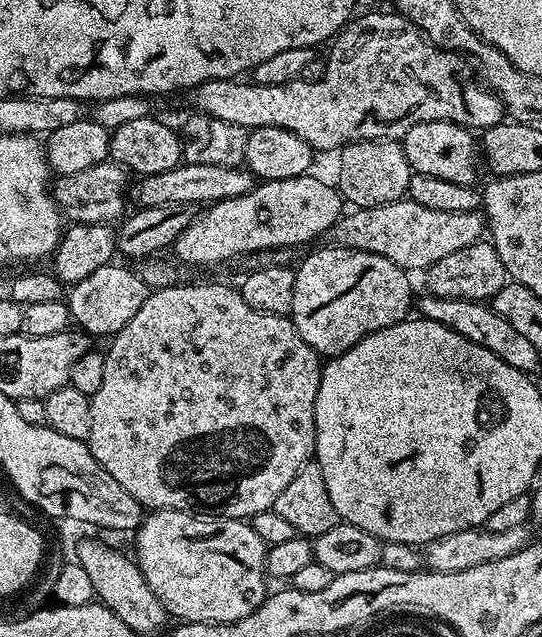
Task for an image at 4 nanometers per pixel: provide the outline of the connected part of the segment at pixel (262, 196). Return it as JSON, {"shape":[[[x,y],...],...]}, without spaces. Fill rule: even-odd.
{"shape":[[[313,176],[261,181],[254,184],[249,193],[213,202],[202,212],[205,213],[202,217],[194,216],[183,235],[173,242],[171,249],[177,252],[176,260],[182,266],[221,265],[232,257],[244,258],[264,249],[298,247],[324,233],[326,236],[343,215],[343,198],[336,184],[329,182],[328,185]]]}

